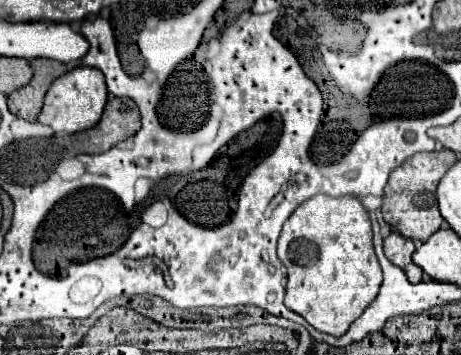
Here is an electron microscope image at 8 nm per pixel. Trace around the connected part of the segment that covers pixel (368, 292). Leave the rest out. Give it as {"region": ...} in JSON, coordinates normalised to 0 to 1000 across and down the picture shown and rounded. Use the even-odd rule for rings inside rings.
{"region":[[[685,546],[659,563],[616,625],[603,676],[603,727],[625,761],[616,856],[659,890],[672,918],[720,946],[738,946],[755,930],[781,879],[790,879],[790,868],[816,839],[816,823],[829,800],[829,755],[807,693],[807,631],[794,586],[772,552],[720,558],[707,546]]]}

